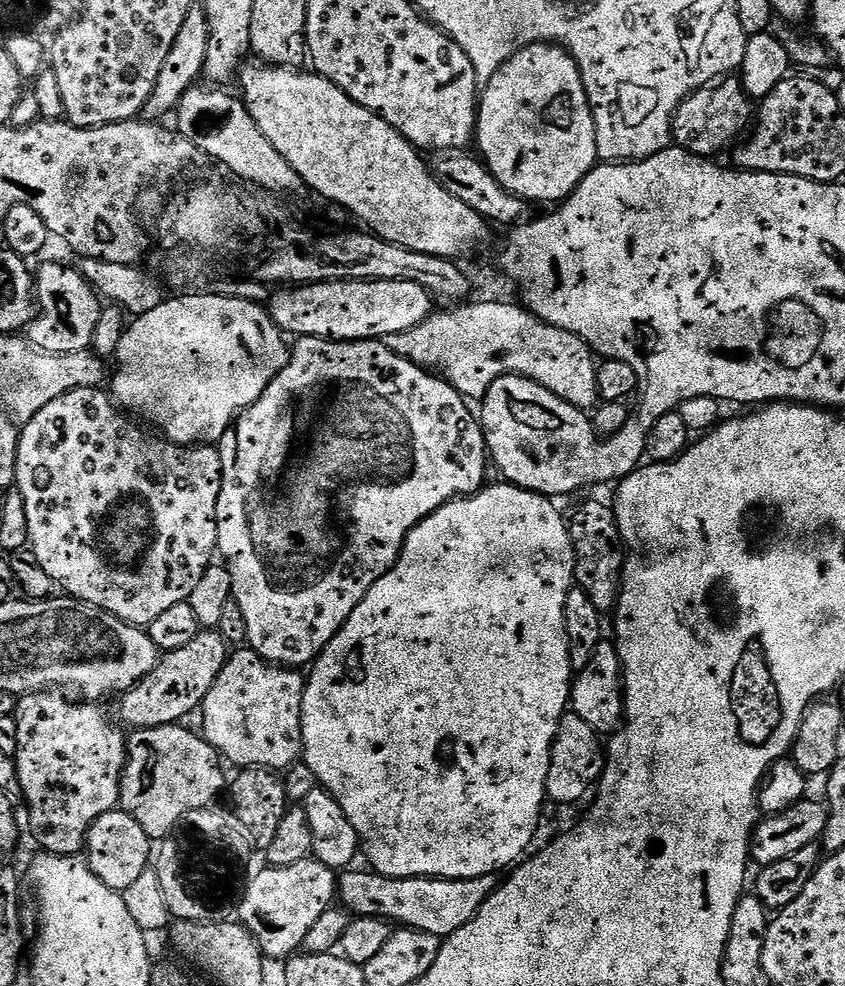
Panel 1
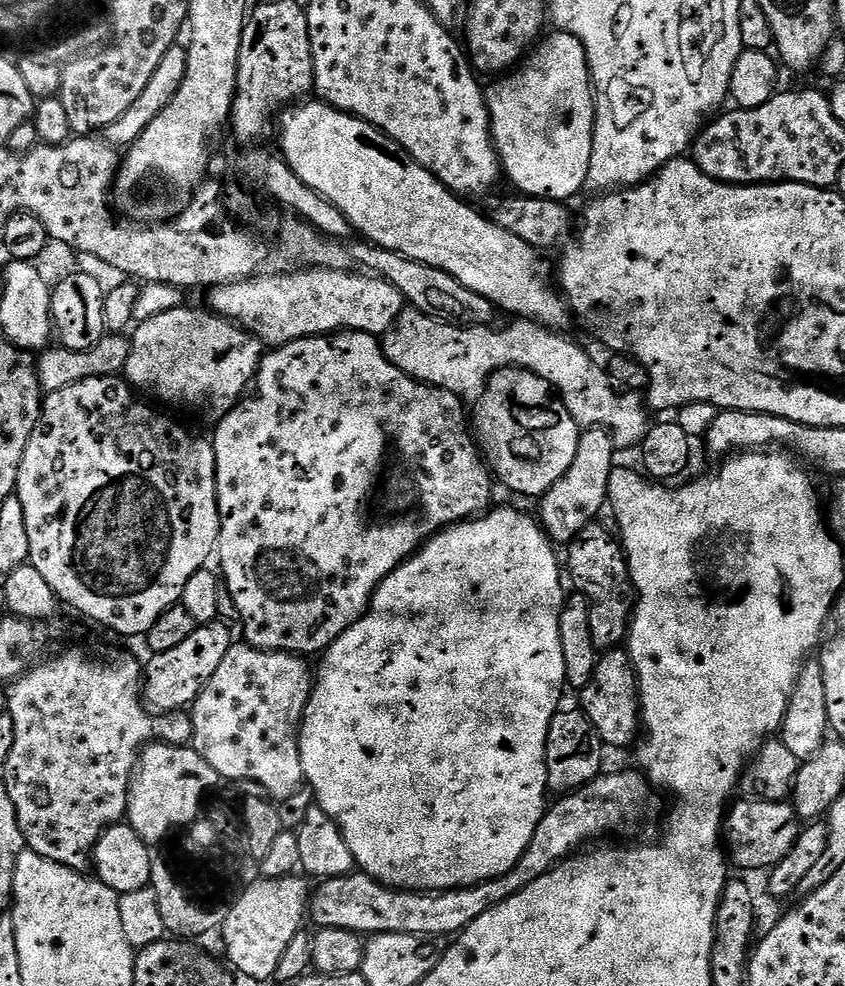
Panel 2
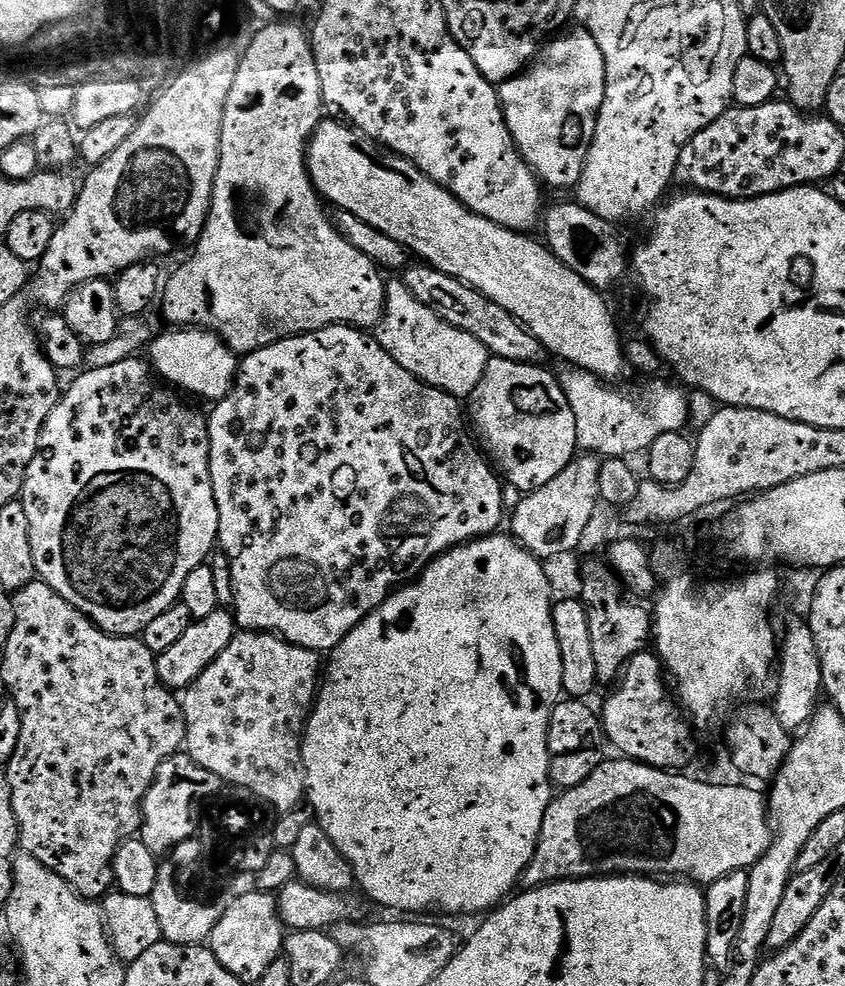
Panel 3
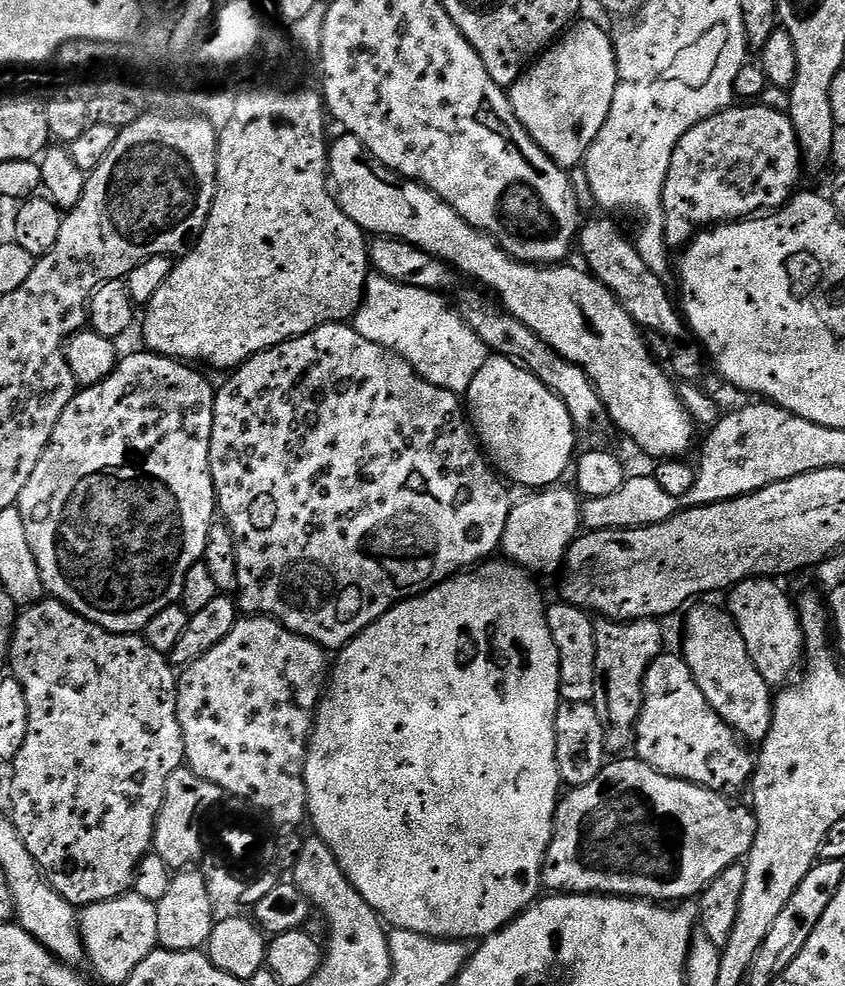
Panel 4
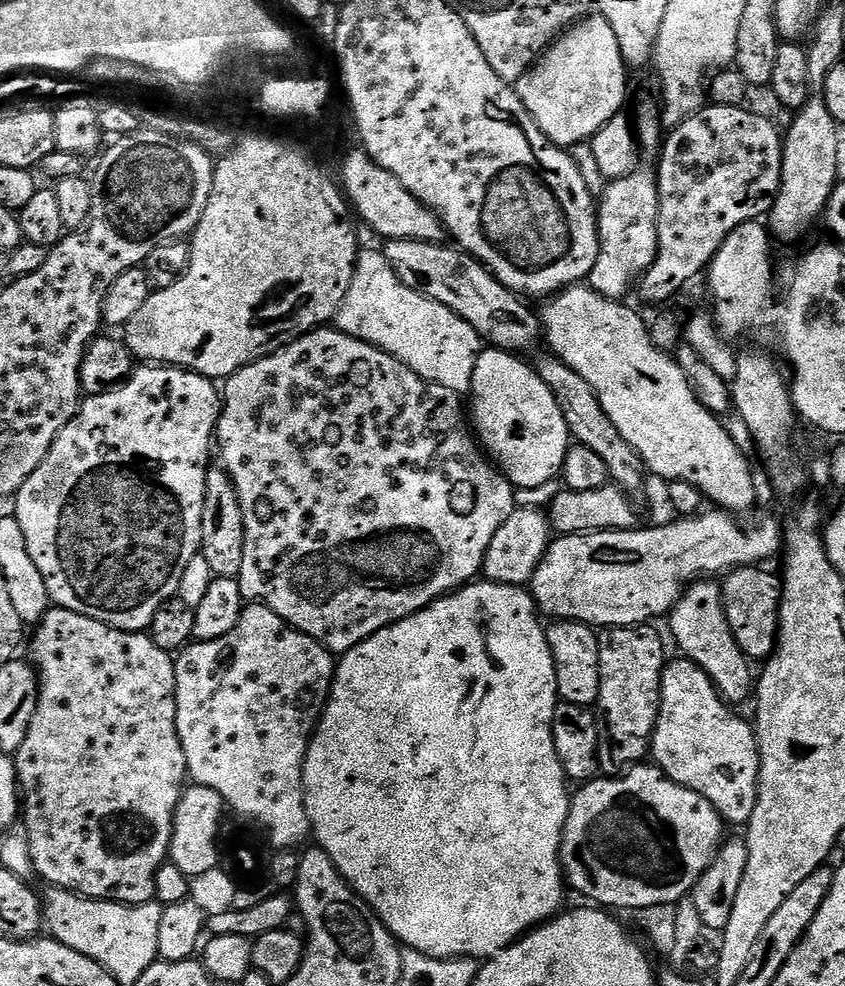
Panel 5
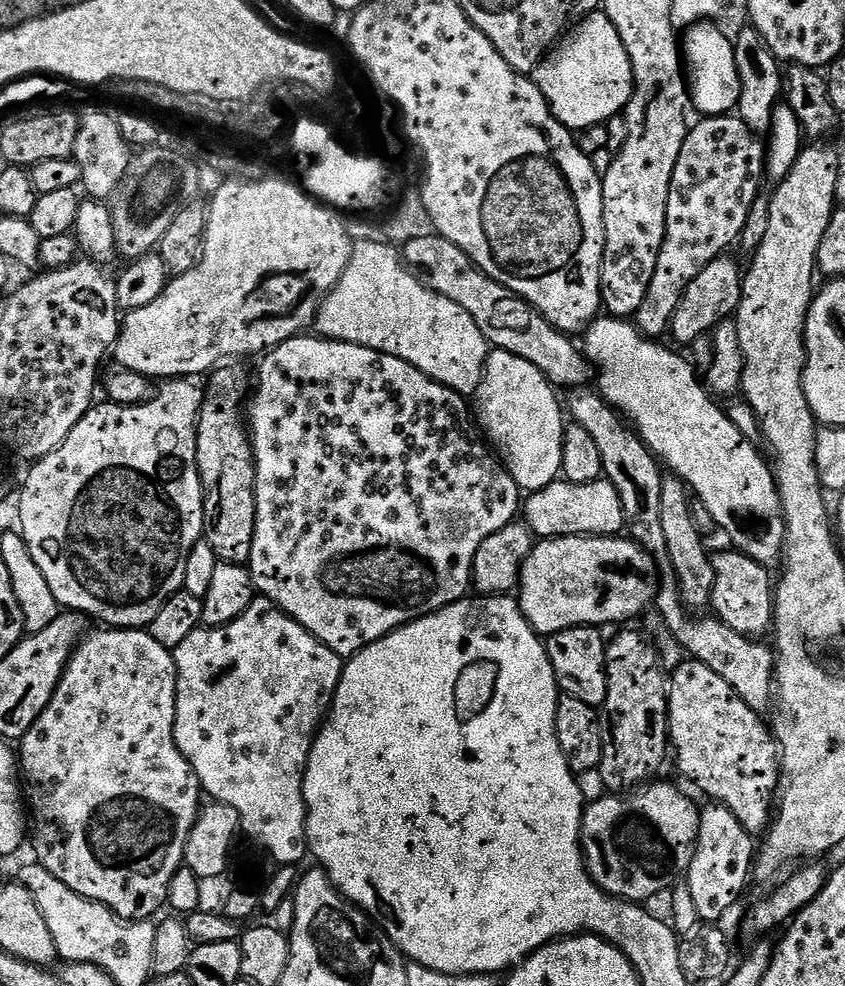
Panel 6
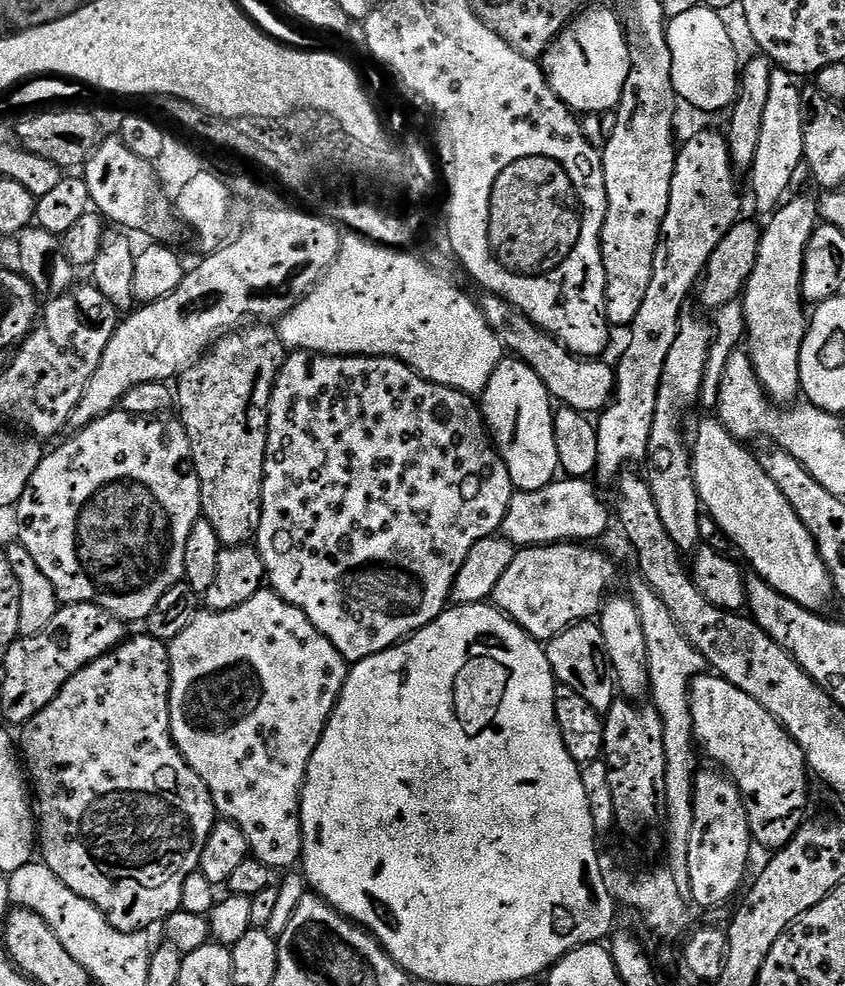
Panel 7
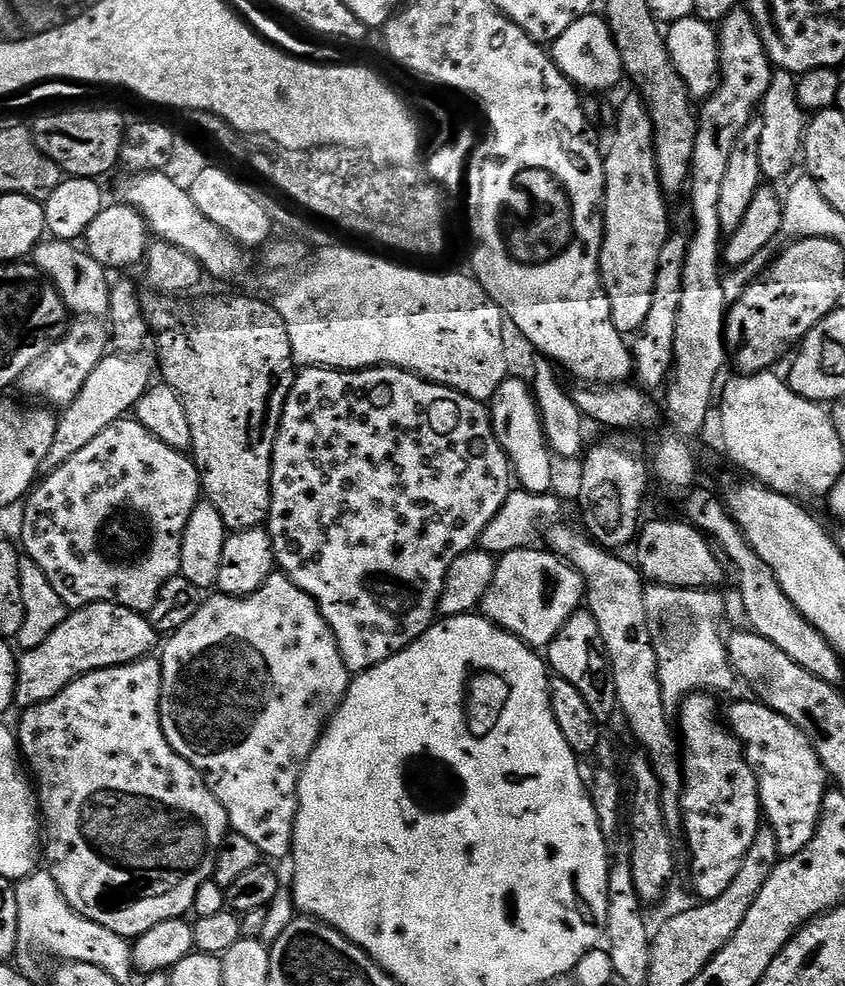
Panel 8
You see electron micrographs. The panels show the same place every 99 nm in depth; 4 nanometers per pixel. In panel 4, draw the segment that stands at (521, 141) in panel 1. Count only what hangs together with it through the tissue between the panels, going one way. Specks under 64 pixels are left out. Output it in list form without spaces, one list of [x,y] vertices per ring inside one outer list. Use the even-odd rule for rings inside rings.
[[[573,23],[510,89],[512,109],[518,122],[522,122],[522,126],[532,135],[532,140],[537,146],[565,170],[572,170],[575,164],[576,167],[583,165],[589,146],[594,142],[598,130],[602,130],[610,114],[614,90],[620,81],[616,69],[613,37],[608,37],[596,24],[580,23]]]

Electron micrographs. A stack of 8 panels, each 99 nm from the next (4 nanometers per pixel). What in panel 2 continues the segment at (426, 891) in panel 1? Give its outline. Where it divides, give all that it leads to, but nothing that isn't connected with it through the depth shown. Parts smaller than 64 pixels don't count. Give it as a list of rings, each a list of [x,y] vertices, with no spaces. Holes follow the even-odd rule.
[[[636,772],[601,774],[577,792],[561,795],[557,799],[560,801],[553,808],[551,805],[540,819],[526,854],[522,854],[519,862],[498,878],[482,880],[468,888],[451,888],[449,892],[406,892],[402,888],[387,888],[365,872],[356,870],[350,876],[320,880],[317,888],[315,885],[310,896],[311,923],[313,920],[317,929],[350,930],[368,938],[382,934],[455,937],[468,928],[474,918],[482,918],[482,914],[486,914],[486,910],[494,910],[498,902],[514,898],[514,894],[530,886],[530,882],[542,878],[542,874],[579,853],[585,846],[603,841],[600,839],[611,832],[632,836],[636,832],[636,824],[654,819],[657,793],[647,775]]]

